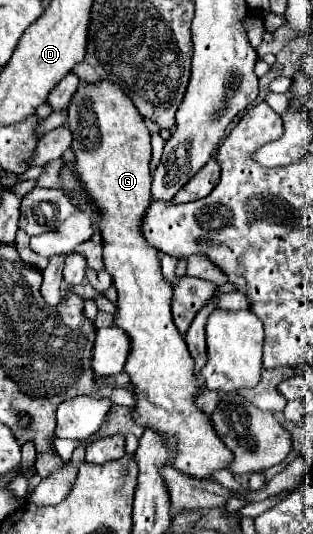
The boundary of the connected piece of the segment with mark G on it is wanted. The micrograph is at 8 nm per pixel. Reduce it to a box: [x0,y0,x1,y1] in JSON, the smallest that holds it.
[67,82,233,478]

